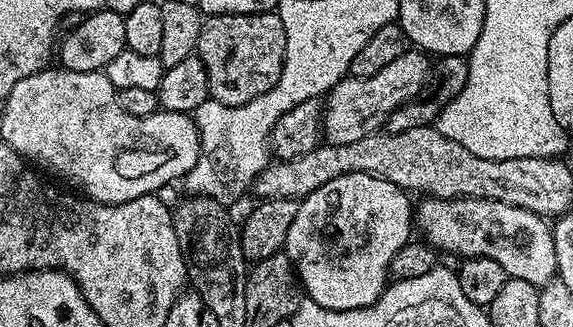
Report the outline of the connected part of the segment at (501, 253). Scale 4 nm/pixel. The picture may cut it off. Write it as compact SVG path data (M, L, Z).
M425 196L415 206L415 226L422 230L424 241L437 252L446 250L449 254L461 254L466 258L490 258L503 264L506 275L510 278L527 280L527 284L542 288L554 281L557 273L555 260L555 240L550 223L537 214L527 212L523 208L515 208L511 204L503 204L499 200L486 198L434 198Z

